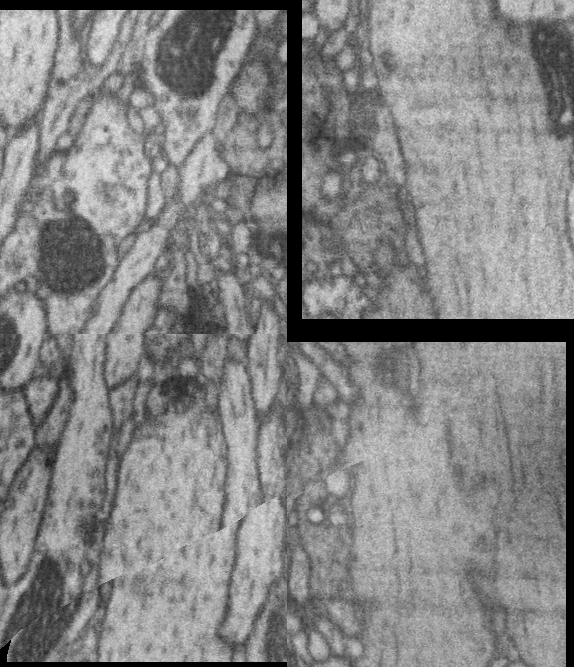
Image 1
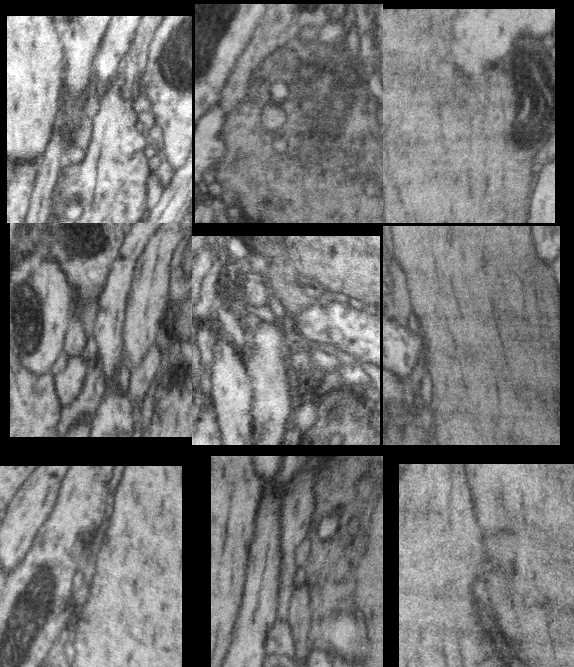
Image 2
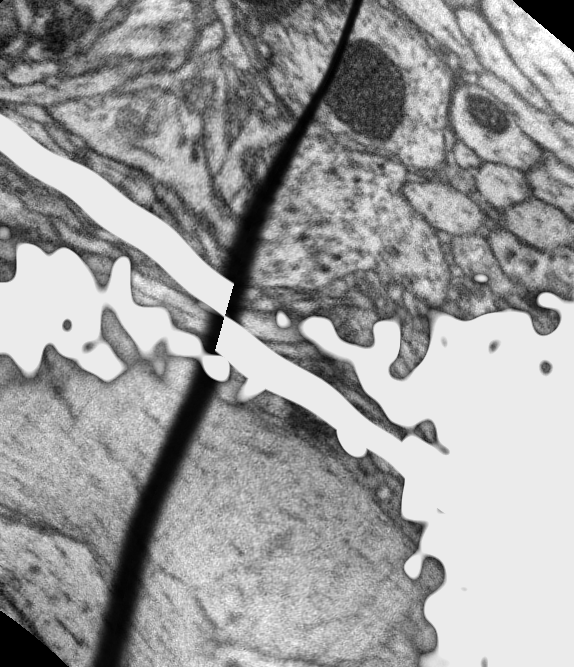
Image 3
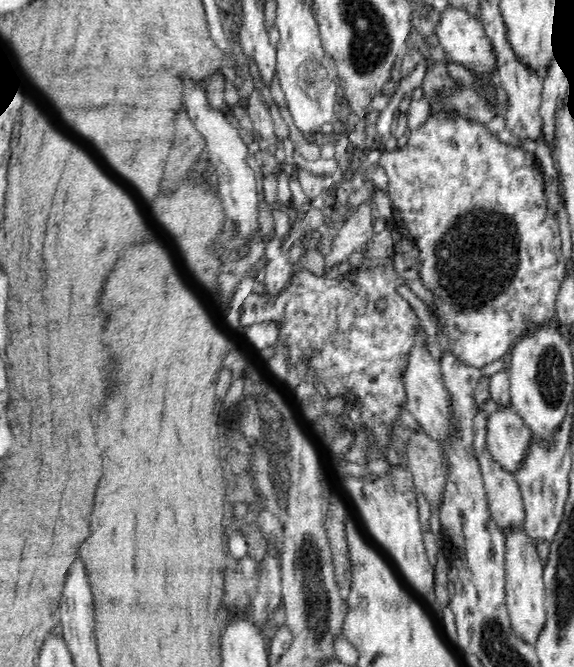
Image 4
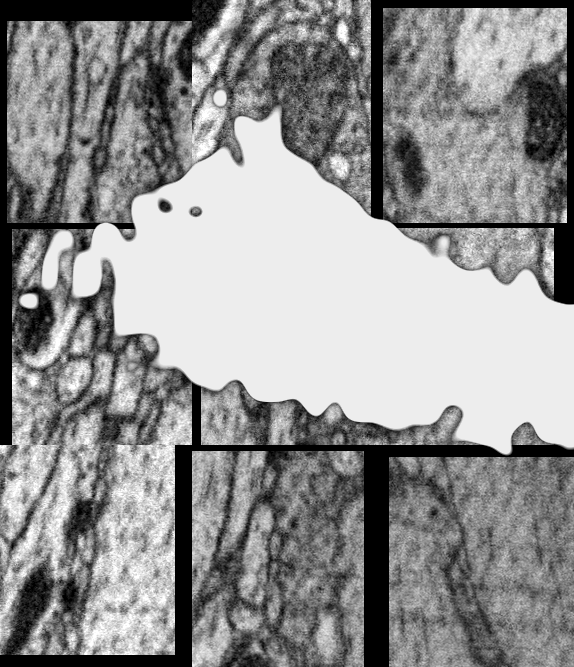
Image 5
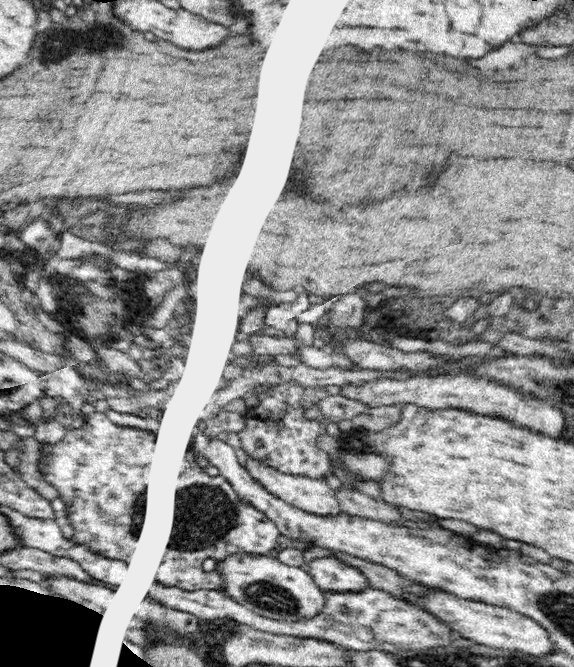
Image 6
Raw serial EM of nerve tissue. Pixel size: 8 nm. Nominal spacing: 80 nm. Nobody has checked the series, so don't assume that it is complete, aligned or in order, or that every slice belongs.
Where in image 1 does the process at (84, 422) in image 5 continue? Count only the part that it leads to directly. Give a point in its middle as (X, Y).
(17, 530)

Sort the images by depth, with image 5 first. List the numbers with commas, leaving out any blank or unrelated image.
5, 2, 1, 6, 4, 3

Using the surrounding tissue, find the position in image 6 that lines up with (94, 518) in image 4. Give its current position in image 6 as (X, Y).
(519, 157)

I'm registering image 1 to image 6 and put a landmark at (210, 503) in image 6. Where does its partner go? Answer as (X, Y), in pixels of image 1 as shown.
(87, 267)

